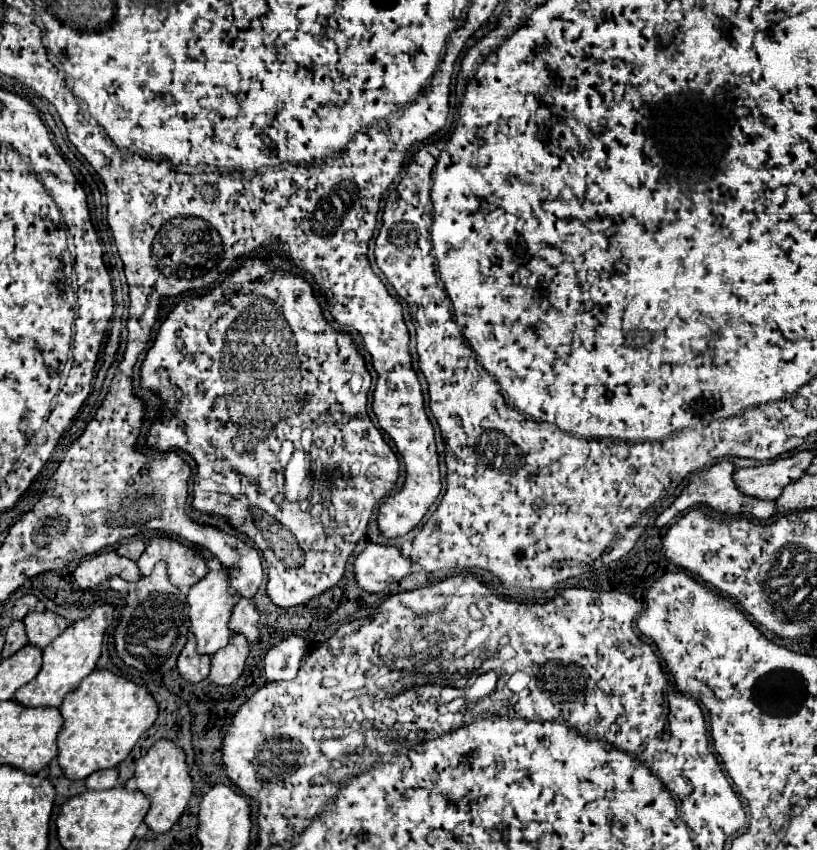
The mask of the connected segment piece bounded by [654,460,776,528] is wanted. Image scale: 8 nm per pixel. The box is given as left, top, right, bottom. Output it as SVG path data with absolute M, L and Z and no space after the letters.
M722 460L706 470L700 470L700 472L694 472L690 476L690 482L688 486L682 490L682 494L676 498L676 502L664 510L658 520L654 522L654 526L662 528L666 526L676 514L688 510L688 508L694 508L694 506L700 506L700 504L706 504L706 508L712 508L716 512L728 512L728 514L746 514L746 516L754 516L754 518L760 518L760 520L766 520L770 518L774 512L776 512L776 500L762 500L762 498L752 498L744 492L738 490L736 486L736 480L734 480L734 474L736 472L736 466L730 462L730 460Z

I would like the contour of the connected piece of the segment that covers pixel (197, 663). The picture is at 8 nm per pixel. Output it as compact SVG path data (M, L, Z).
M188 638L184 650L178 656L178 672L188 682L200 682L208 676L210 662L212 658L208 654L196 654L196 640Z

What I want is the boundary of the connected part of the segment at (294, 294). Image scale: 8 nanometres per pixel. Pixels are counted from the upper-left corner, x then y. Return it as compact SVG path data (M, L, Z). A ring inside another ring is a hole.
M250 260L244 262L232 276L230 282L234 282L234 296L224 304L216 306L216 290L206 294L206 302L178 302L178 306L166 316L162 322L156 340L152 348L146 352L146 358L142 362L142 388L150 388L160 392L160 374L166 372L170 384L180 391L178 400L166 402L166 412L160 418L160 424L154 424L146 444L158 450L174 450L182 448L190 452L198 464L198 472L194 476L194 500L192 506L202 512L218 512L230 520L230 524L250 536L258 550L262 552L264 560L268 562L268 596L274 604L282 608L306 604L314 596L322 594L324 590L336 586L346 572L348 558L352 556L356 544L362 536L368 532L368 522L376 510L376 506L394 490L396 480L400 476L400 464L396 454L390 450L390 446L384 442L380 430L372 424L366 402L370 390L370 374L366 370L362 354L356 350L350 336L338 332L332 328L320 310L320 304L314 298L314 292L308 282L304 282L300 276L292 272L282 272L262 260ZM250 288L256 296L242 296L242 290Z

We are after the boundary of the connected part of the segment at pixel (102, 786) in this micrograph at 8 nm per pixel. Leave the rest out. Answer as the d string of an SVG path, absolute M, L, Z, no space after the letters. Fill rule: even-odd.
M116 768L98 770L86 778L86 786L90 790L106 790L106 788L118 786L118 770Z

